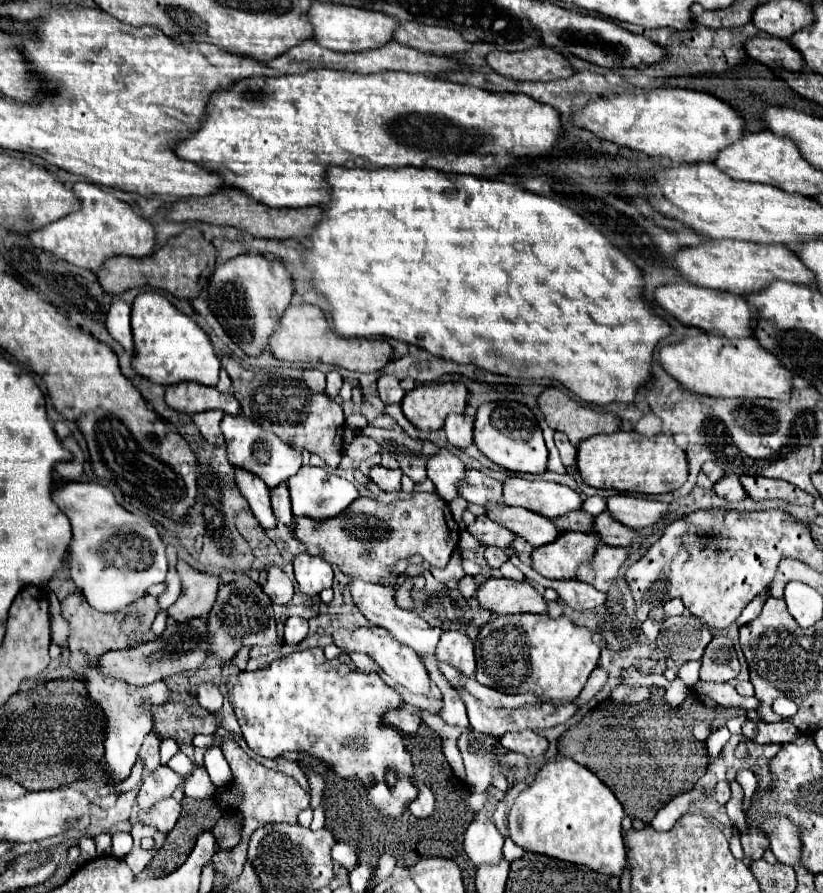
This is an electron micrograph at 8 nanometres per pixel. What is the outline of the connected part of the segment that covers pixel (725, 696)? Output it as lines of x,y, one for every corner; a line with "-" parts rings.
699,681
695,685
695,691
699,695
713,697
717,705
723,707
741,707
741,709
757,709
757,699
755,697
743,697
737,693
737,689
729,683
703,683

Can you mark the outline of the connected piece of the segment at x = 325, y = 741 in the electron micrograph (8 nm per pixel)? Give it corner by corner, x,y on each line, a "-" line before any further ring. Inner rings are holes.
319,647
275,659
275,661
271,661
269,667
271,669
267,669
263,675
261,675
261,669
259,671
241,671
239,675
231,675
229,683
227,683
229,701
235,709
235,715
241,725
243,739
247,741
247,745
257,755
267,757
267,759
275,759
287,751
311,753
311,755
327,761
329,765
333,765
335,773
339,777
345,777
345,779
357,777
367,787
373,787
375,783
385,779
387,771
395,771
397,783
391,787
391,799
387,799
387,803
383,803
379,807
379,813
385,817
397,819
403,813
405,805
419,795
417,787
411,783
413,761
411,761
411,755
403,747
401,735
395,729
385,729
383,721
381,721
385,711
395,709
403,703
401,695
397,691
393,691
391,687
387,687
377,673
365,675
365,673
353,669
347,677
339,677
335,667
325,659
323,649
319,649

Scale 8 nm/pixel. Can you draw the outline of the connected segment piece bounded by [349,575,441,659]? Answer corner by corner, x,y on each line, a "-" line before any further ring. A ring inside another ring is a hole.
349,575
349,591
351,591
351,597
353,597
353,603
359,607
359,611
373,623
373,625
377,625
377,627
383,627
383,629
387,629
387,631
391,631
393,635
395,635
395,639
399,641
399,643
403,643
403,645
407,645
407,647
411,647
419,657
427,657
427,655
433,655
435,659
437,659
437,655
435,655
435,651
437,651
437,643
439,643
439,635
441,635
441,629
437,629
437,627
431,627
429,623
425,623
417,613
413,613
413,611
403,611
403,609
399,609
399,607
395,607
395,599
393,599
393,595
395,595
395,587
385,587
385,585
373,585
373,583
365,583
363,579
359,579
359,577
353,577
353,575

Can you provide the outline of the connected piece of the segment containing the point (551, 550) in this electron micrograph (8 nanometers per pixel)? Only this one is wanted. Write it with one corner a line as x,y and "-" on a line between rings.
565,531
557,543
533,551
533,567
547,579
575,579
581,565
591,565
599,543
597,533

